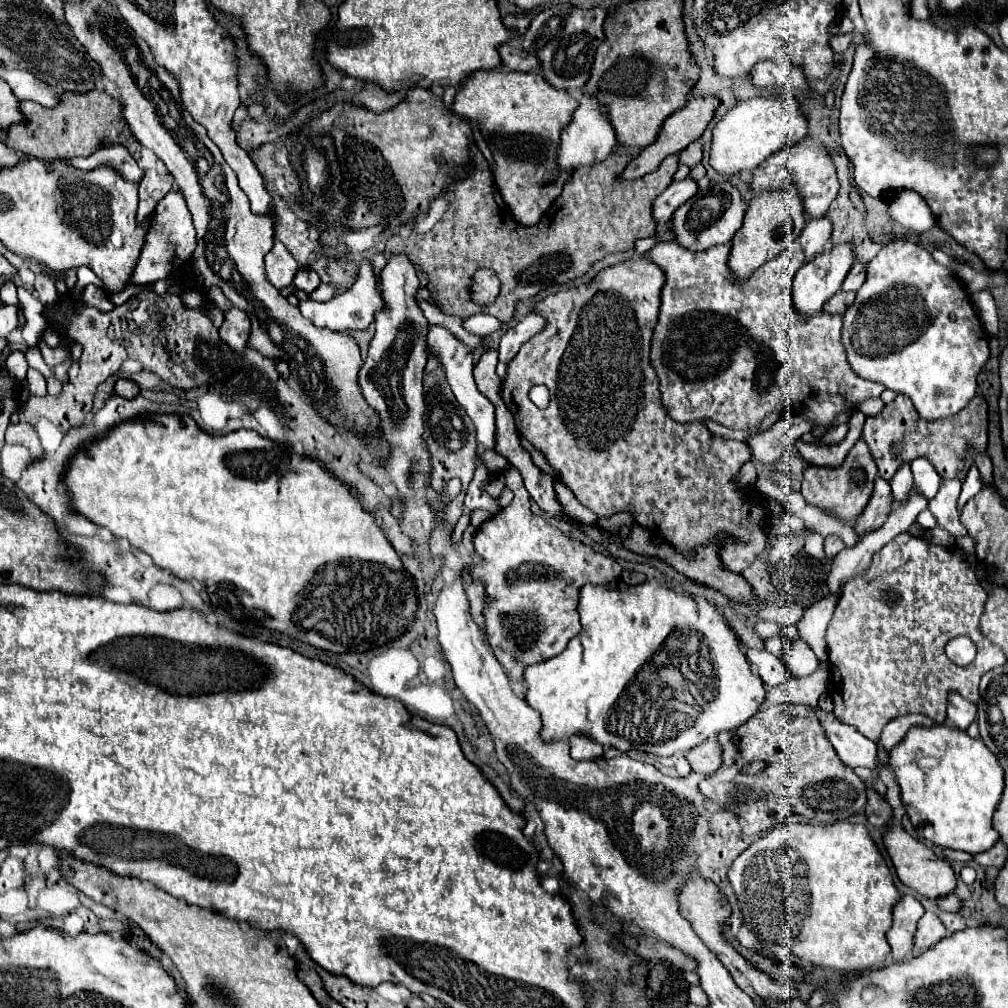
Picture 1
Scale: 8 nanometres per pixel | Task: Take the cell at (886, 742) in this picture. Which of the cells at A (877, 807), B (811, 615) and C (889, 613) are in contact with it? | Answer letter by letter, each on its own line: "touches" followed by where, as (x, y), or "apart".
A: apart
B: apart
C: touches (904, 715)

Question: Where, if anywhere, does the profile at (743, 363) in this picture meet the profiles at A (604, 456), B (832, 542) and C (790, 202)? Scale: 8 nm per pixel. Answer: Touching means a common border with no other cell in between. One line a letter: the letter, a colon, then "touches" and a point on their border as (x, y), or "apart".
A: touches (650, 346)
B: apart
C: touches (756, 269)

